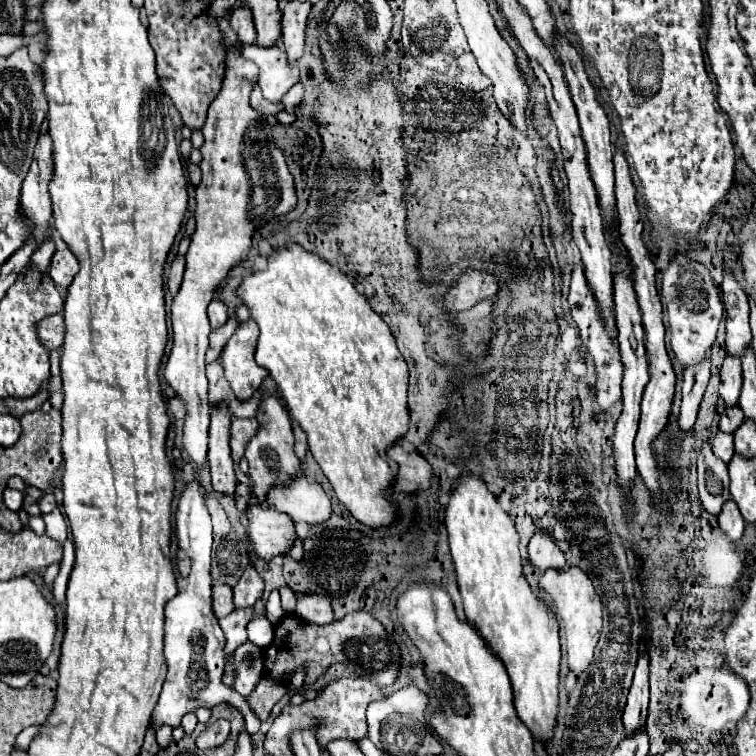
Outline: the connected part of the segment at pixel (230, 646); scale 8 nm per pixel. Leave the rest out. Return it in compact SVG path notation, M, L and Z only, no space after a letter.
M257 601L255 607L249 607L249 609L233 609L233 613L229 613L227 617L219 619L219 625L225 633L225 639L227 639L227 645L225 645L225 659L229 659L233 655L233 651L247 641L247 633L245 633L245 627L247 623L257 615L257 613L265 613L265 607Z

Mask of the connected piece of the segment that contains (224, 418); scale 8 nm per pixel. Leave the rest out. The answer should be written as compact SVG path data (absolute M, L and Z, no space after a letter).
M215 405L209 425L209 469L211 487L221 495L235 497L235 465L229 449L231 413L223 405Z

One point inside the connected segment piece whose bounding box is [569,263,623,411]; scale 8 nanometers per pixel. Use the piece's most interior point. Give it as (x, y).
(606, 357)

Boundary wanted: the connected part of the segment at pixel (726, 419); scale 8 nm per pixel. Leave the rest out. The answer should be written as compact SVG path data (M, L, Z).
M735 405L731 409L727 409L723 415L721 415L721 421L719 421L719 431L725 431L725 433L735 433L735 429L739 429L739 425L743 425L745 417L741 413L741 409Z

